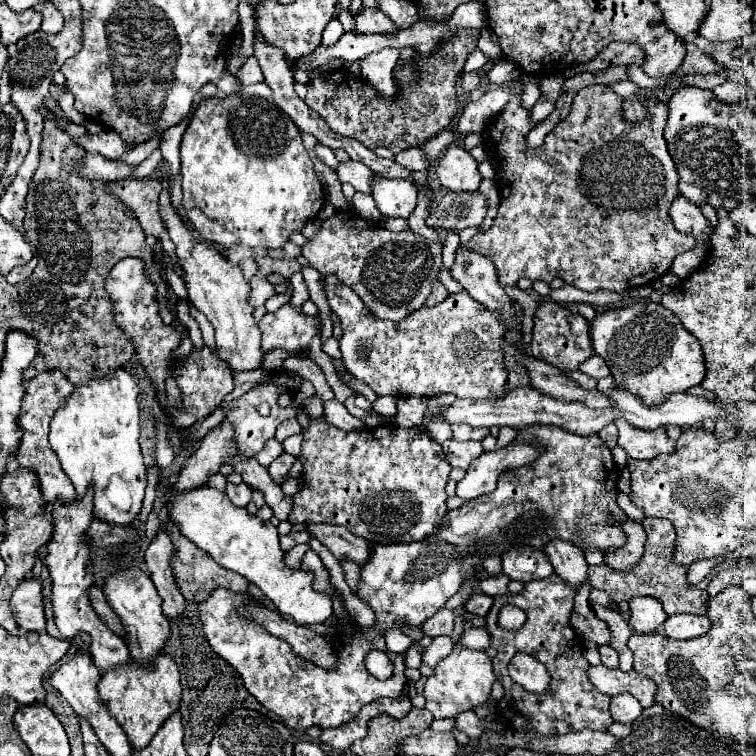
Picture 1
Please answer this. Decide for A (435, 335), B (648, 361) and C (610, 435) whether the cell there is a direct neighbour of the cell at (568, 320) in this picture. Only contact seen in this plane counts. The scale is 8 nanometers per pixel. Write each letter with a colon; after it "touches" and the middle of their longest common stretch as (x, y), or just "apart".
A: apart
B: touches (591, 338)
C: apart

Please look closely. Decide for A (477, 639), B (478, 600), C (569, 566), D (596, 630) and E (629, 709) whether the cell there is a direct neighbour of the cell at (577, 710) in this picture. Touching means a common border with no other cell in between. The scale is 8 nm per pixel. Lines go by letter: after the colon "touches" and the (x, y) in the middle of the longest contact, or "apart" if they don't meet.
A: touches (488, 635)
B: touches (490, 607)
C: touches (564, 581)
D: touches (572, 627)
E: touches (609, 710)

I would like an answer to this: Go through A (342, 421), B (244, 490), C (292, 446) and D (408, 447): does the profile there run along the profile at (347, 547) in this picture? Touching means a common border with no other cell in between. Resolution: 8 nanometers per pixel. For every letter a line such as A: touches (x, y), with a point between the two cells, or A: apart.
A: apart
B: apart
C: apart
D: touches (343, 527)

